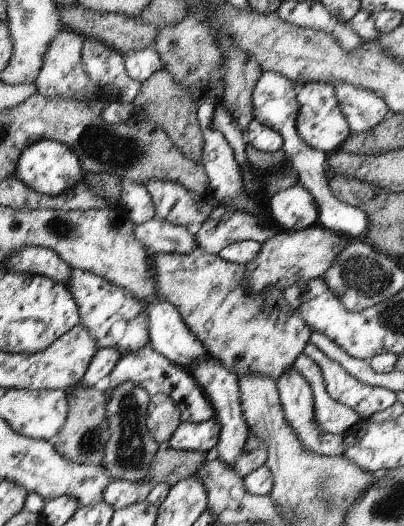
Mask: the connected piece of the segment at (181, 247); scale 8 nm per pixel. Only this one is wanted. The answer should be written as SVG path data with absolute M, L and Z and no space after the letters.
M155 217L141 225L134 224L133 235L137 237L138 242L144 243L150 254L190 254L198 248L196 236L191 235L186 227Z

